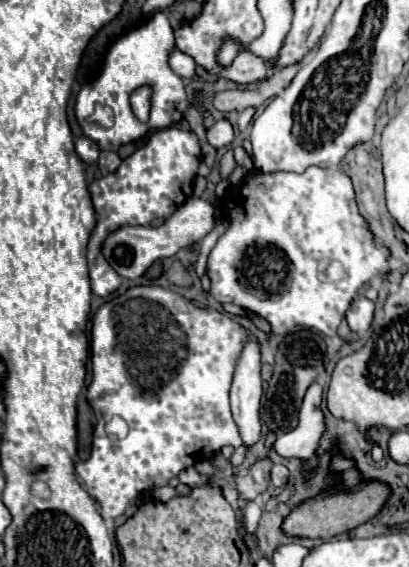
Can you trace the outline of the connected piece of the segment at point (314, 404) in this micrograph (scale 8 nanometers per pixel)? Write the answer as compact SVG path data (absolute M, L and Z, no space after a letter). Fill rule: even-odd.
M308 393L304 395L298 427L290 433L284 433L274 443L274 451L282 457L310 459L318 447L320 435L324 431L324 417L320 411L322 395L320 395L320 399L306 399L306 397L308 397Z

